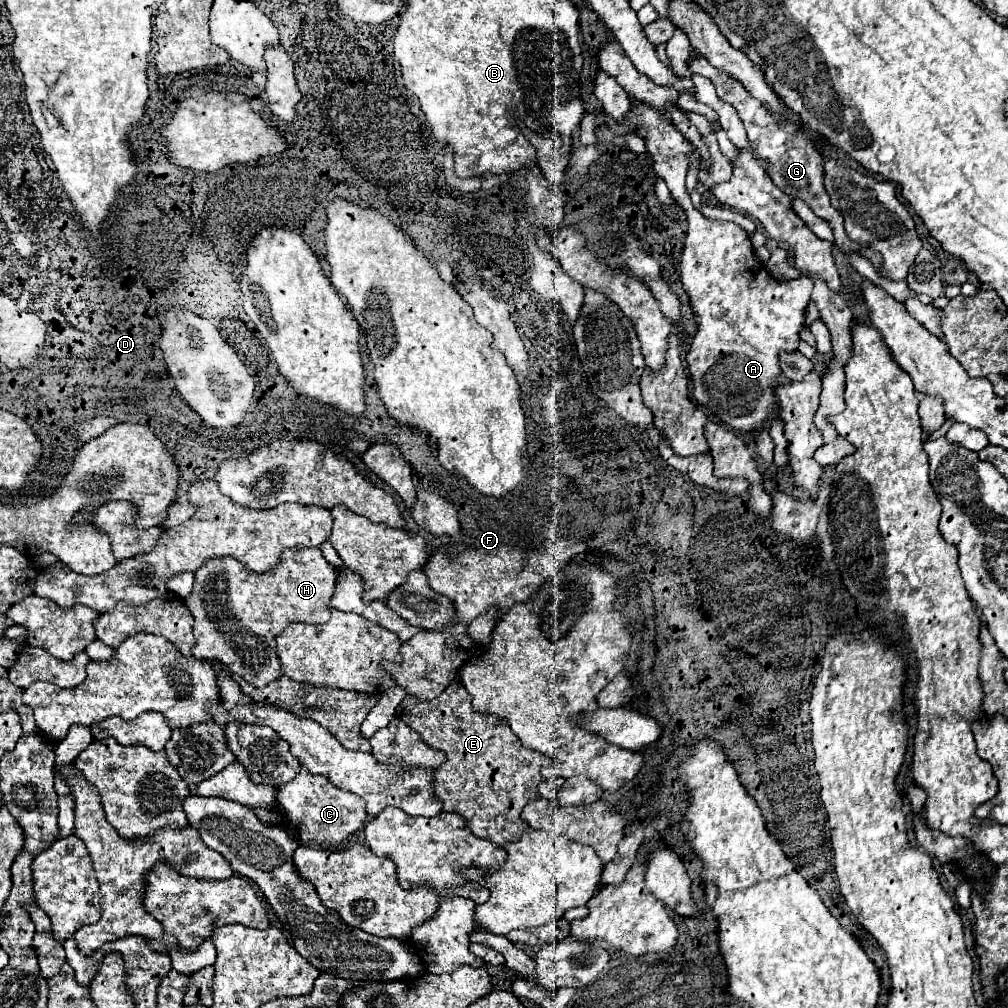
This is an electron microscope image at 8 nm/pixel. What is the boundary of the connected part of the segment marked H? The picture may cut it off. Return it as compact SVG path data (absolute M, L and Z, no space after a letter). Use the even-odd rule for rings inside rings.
M320 549L286 551L280 567L256 575L236 559L212 559L196 571L194 591L186 607L194 615L194 657L222 661L252 687L266 687L282 677L276 637L296 621L326 623L330 597L336 583L336 569L324 559Z

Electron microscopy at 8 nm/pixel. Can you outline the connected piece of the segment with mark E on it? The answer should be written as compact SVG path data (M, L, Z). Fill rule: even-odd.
M458 681L450 683L432 701L418 701L406 695L402 703L396 707L396 717L404 721L408 727L412 727L426 745L446 755L446 763L434 769L432 777L434 797L444 803L444 811L460 815L464 819L464 825L476 837L490 839L496 847L504 847L522 837L526 823L520 819L520 811L536 799L536 785L542 781L542 767L550 763L546 755L522 747L520 739L508 727L506 719L500 719L496 715L476 715L476 711L472 711L472 697L468 695L468 691L464 691L464 687Z

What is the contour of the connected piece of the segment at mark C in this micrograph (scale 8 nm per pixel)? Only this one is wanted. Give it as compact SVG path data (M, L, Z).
M304 769L292 783L278 789L276 799L288 815L288 829L304 845L314 843L320 847L340 847L366 821L362 799L356 799L356 795L348 791L340 791L324 775L312 775Z

